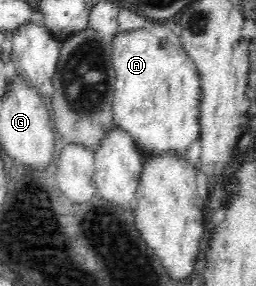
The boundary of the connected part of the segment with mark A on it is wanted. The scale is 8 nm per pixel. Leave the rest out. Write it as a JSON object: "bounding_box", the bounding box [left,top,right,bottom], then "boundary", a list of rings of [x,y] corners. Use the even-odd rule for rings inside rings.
{"bounding_box":[109,22,199,158],"boundary":[[[151,22],[150,26],[149,31],[119,31],[109,42],[115,71],[113,120],[131,135],[143,158],[164,153],[185,155],[186,147],[198,137],[199,73],[175,27]]]}

